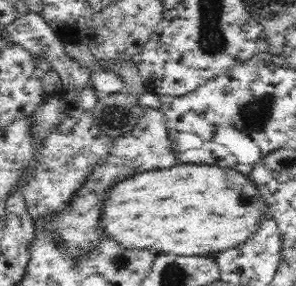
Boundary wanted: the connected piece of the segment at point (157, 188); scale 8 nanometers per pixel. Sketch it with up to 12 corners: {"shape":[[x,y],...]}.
{"shape":[[212,165],[136,173],[100,227],[128,249],[210,255],[267,212]]}

